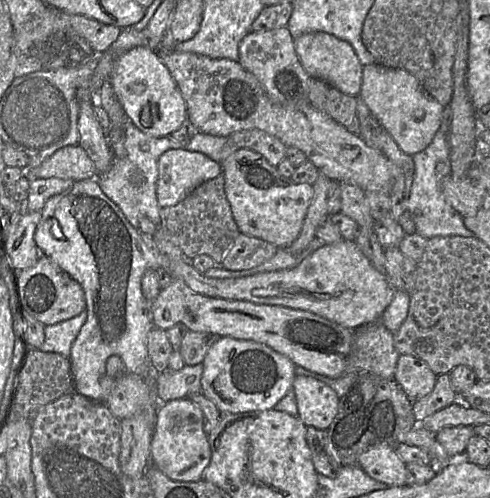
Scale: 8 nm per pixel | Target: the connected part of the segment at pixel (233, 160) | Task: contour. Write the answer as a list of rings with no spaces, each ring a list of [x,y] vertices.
[[[242,148],[230,155],[222,163],[225,178],[225,192],[231,206],[234,220],[241,233],[253,236],[286,248],[299,236],[309,205],[314,195],[313,185],[295,183],[290,178],[281,176],[277,166],[271,165],[260,153]]]

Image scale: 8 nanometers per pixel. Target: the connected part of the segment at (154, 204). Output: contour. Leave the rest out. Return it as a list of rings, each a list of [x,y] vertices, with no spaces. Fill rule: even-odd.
[[[110,80],[103,82],[100,89],[101,106],[107,112],[110,121],[123,123],[126,139],[125,158],[113,160],[111,168],[103,173],[97,174],[97,181],[107,197],[109,197],[123,212],[130,224],[140,232],[140,218],[145,216],[159,226],[161,208],[158,203],[156,187],[158,180],[158,159],[170,149],[185,148],[184,143],[174,140],[171,135],[164,137],[152,137],[143,133],[128,118],[120,103],[116,99]]]

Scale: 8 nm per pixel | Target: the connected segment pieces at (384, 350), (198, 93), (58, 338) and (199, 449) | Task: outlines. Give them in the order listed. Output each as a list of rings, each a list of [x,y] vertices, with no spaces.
[[[381,320],[359,326],[354,331],[354,343],[347,364],[347,372],[343,376],[339,378],[330,378],[307,370],[301,366],[296,366],[296,374],[314,377],[324,382],[336,392],[339,398],[348,393],[360,371],[370,371],[382,378],[392,379],[400,356],[394,346],[393,335],[394,333],[387,329]]]
[[[158,52],[160,59],[169,70],[187,106],[188,122],[194,126],[198,132],[213,136],[228,137],[230,134],[251,129],[259,129],[278,138],[282,142],[282,137],[287,136],[287,131],[279,126],[279,121],[283,116],[303,115],[295,107],[309,105],[307,102],[298,102],[295,105],[279,105],[270,100],[263,85],[250,72],[245,70],[239,61],[230,59],[214,59],[201,54],[190,52]]]
[[[86,309],[79,315],[53,325],[45,326],[45,340],[39,350],[58,353],[65,358],[71,354],[71,346],[86,322]]]
[[[189,398],[159,404],[151,442],[151,461],[175,481],[196,482],[203,479],[212,457],[208,426],[201,408]]]

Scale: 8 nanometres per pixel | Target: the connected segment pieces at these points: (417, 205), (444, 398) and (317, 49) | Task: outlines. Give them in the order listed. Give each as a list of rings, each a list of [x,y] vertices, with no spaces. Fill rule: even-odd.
[[[438,130],[432,142],[424,150],[413,155],[413,160],[415,175],[406,211],[412,215],[415,233],[427,239],[436,236],[474,237],[474,233],[464,223],[465,217],[452,207],[442,189],[443,179],[452,175],[450,149],[446,134]]]
[[[440,374],[431,393],[413,402],[414,413],[418,420],[434,414],[459,400],[454,390],[450,374]]]
[[[310,32],[296,37],[294,48],[303,68],[310,77],[324,80],[345,94],[351,96],[360,94],[363,65],[349,42],[333,34]]]

